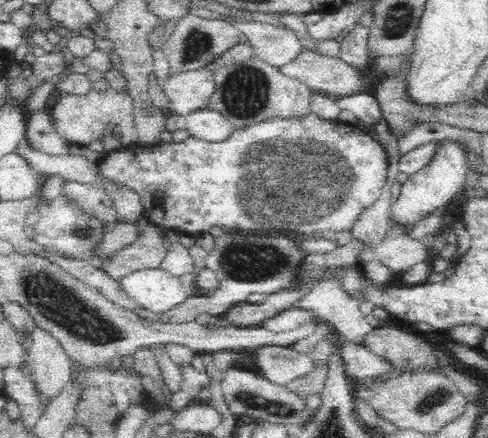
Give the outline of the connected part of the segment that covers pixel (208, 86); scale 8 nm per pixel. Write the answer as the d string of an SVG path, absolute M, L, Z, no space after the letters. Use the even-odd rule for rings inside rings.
M204 67L169 74L162 87L165 96L168 96L173 104L167 113L187 117L195 109L204 109L214 94L215 86L215 74L212 68Z

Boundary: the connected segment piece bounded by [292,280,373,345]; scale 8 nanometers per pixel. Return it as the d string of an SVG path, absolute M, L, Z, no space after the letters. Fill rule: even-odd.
M320 281L312 290L300 298L292 308L311 311L320 320L336 327L346 342L365 345L373 328L359 310L359 302L347 296L338 283Z

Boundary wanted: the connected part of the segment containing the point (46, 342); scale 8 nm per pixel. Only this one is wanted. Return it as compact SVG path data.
M36 323L31 335L32 344L29 347L29 363L32 364L32 375L34 375L39 389L43 392L43 396L48 396L49 400L49 397L54 396L64 386L64 382L68 380L68 377L71 376L71 363L62 343L60 343L60 339L54 333L50 333L50 331Z

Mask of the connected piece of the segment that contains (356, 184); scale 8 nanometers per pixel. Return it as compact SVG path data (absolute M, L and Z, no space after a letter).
M308 110L306 113L291 115L290 117L274 116L260 120L260 122L252 122L246 126L234 127L232 134L226 140L214 142L188 137L182 142L164 143L156 145L153 149L142 151L140 147L124 147L123 150L110 152L104 158L98 161L98 165L105 176L109 178L117 178L120 182L127 184L130 188L137 190L143 200L143 213L151 218L151 222L161 224L161 226L173 226L180 232L189 232L196 234L196 237L205 233L213 225L221 227L235 228L236 230L260 230L269 231L290 231L298 235L307 236L313 234L321 234L323 232L339 232L342 229L350 229L354 224L354 220L358 218L358 214L367 205L376 202L381 195L382 187L386 178L388 178L388 157L383 144L369 131L365 131L362 127L354 124L345 124L334 118L322 118L314 112Z

